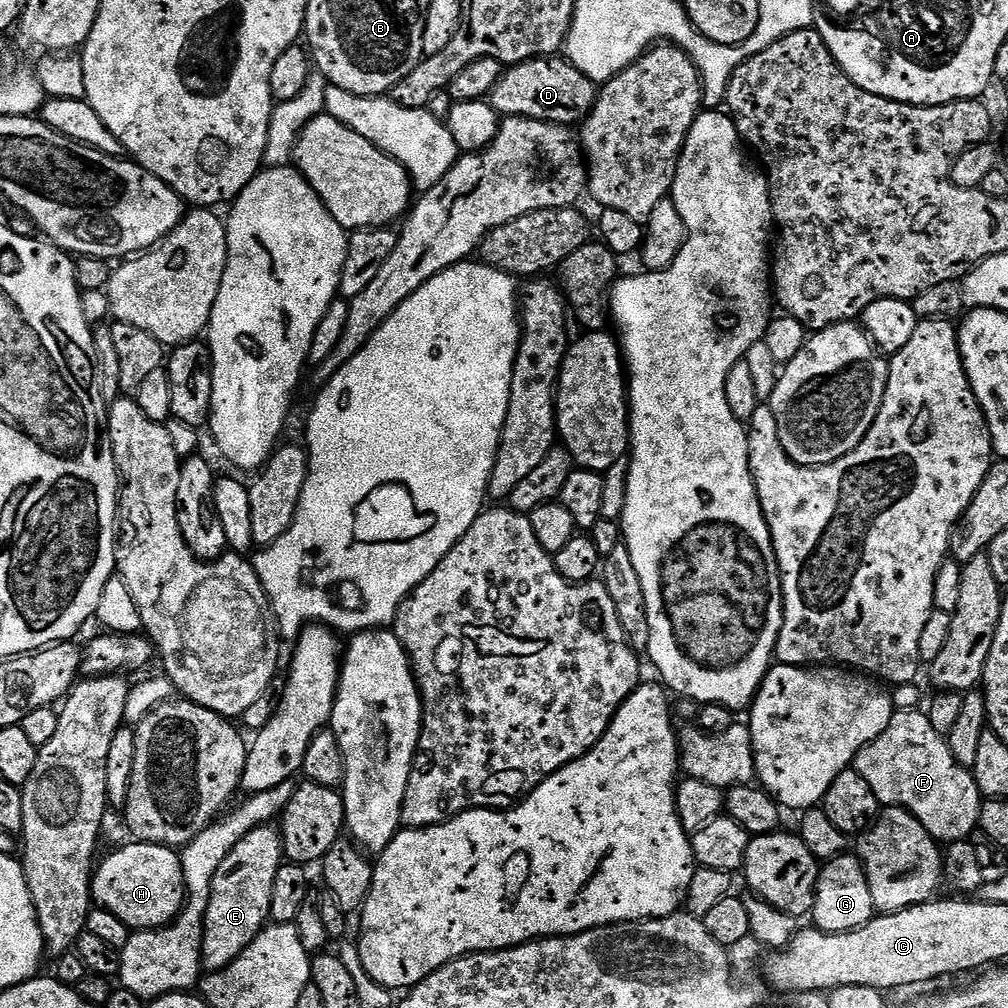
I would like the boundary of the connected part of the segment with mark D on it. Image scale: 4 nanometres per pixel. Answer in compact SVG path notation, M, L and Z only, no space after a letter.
M557 54L505 67L504 76L498 78L494 86L490 103L493 110L504 118L521 116L547 124L576 126L591 114L597 95L596 81L582 74L582 70L563 55Z

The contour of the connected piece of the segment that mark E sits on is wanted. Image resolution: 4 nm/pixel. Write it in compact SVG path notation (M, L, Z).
M265 826L250 830L250 834L230 850L222 866L218 866L204 919L205 969L217 972L230 966L230 962L264 931L272 915L274 880L285 860L281 833L275 827Z

